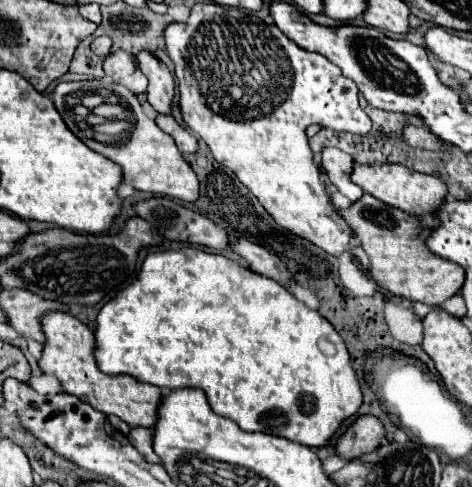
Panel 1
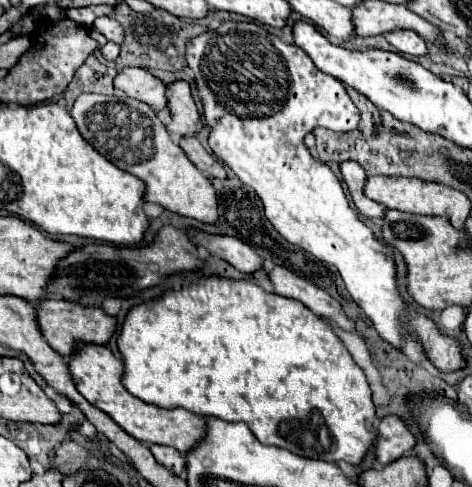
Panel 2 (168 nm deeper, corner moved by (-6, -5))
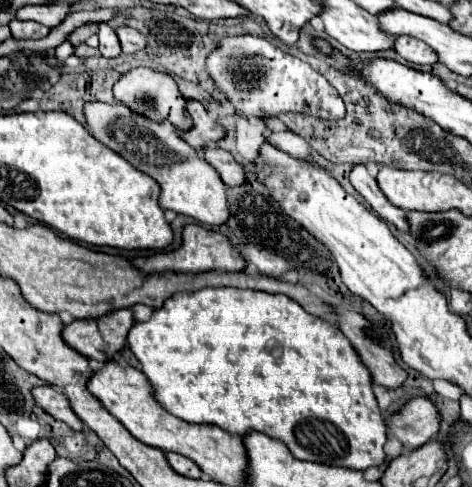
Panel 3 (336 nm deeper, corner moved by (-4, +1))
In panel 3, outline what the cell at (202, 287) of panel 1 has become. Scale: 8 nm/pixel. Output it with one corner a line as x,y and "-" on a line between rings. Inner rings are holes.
204,287
198,291
182,291
172,295
164,301
162,309
156,309
152,319
146,323
136,323
132,331
128,333
128,347
138,357
142,365
142,373
152,383
154,395
158,403
168,409
172,415
180,417
182,421
196,423
196,425
216,425
232,435
246,437
252,431
264,433
268,437
280,439
288,445
292,455
300,461
312,461
322,465
334,465
334,467
348,467
366,471
368,467
378,467
384,463
384,443
386,443
386,421
380,413
380,407
376,403
374,391
372,391
372,373
370,369
360,361
360,355
352,347
352,343
344,337
344,333
328,323
322,317
314,317
306,313
296,301
292,301
286,295
272,295
264,291
250,291
250,289
236,289
236,287

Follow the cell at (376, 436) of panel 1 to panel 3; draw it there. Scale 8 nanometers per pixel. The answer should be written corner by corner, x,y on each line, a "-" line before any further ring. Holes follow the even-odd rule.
428,397
410,399
404,409
392,415
388,423
388,435
402,441
404,451
412,451
424,445
430,437
440,431
440,411

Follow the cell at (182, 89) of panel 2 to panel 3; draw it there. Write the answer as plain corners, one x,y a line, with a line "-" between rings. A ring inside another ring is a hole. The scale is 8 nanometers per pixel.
188,101
188,113
194,121
194,129
182,133
182,139
194,147
196,151
206,149
208,145
214,145
216,141
226,137
226,129
222,125
218,125
216,121
210,119
208,111
204,109
202,103
198,101

